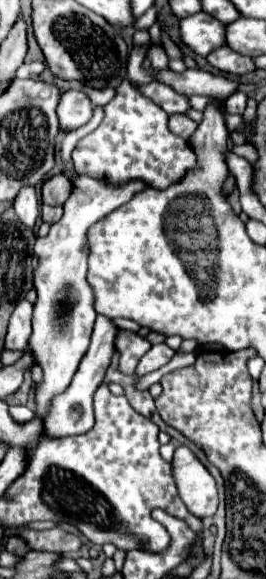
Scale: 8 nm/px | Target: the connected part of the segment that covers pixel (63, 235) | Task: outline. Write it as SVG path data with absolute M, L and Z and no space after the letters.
M76 175L72 179L72 185L74 191L70 199L64 203L62 219L50 227L50 233L46 237L38 237L34 247L38 257L38 267L34 271L34 287L38 293L38 301L34 305L34 315L32 315L34 331L30 337L30 351L34 353L36 363L44 371L44 381L36 385L38 419L42 419L48 413L52 397L62 393L70 385L78 369L78 363L90 345L96 311L94 311L92 287L86 281L86 273L88 273L86 233L96 221L106 217L116 207L124 205L134 193L146 189L142 181L132 181L114 187L86 175Z

